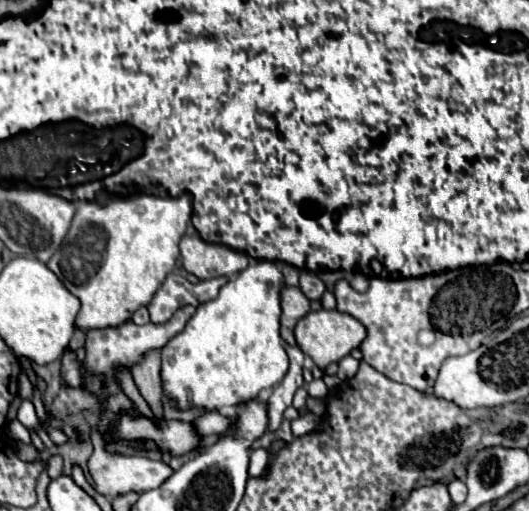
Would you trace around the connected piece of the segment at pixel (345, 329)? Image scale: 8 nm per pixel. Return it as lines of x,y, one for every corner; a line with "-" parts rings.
311,311
303,319
297,321
295,325
295,341
299,349
311,357
311,361
319,367
325,369
329,363
343,359
345,355
351,353
351,349
359,347
359,343
365,339
365,327
353,319
351,315
339,313
339,311

